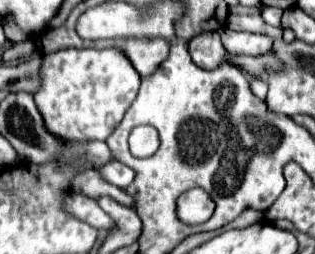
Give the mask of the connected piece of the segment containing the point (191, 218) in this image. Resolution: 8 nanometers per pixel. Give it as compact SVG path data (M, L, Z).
M189 189L177 199L177 215L189 225L207 221L213 215L213 201L203 189Z

